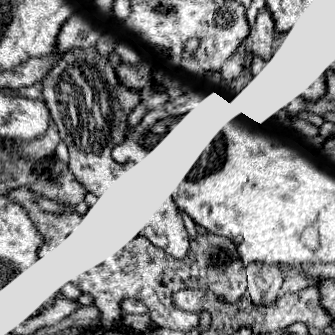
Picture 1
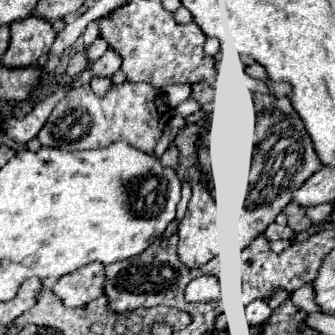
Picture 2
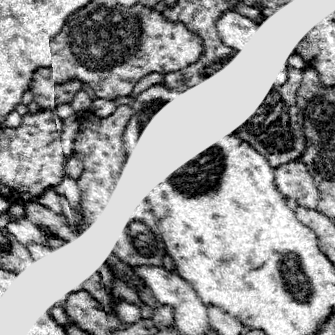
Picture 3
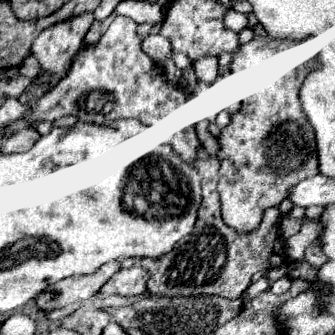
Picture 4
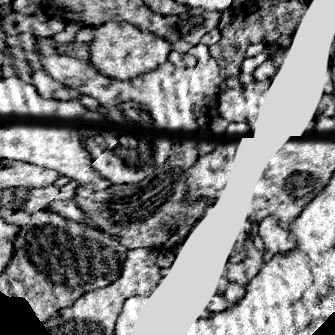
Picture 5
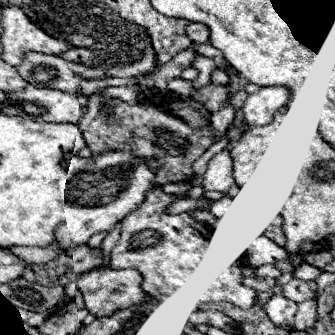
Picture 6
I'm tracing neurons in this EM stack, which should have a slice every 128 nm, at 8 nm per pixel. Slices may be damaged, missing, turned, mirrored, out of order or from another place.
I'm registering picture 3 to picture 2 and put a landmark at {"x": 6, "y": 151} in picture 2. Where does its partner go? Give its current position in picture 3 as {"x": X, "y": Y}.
{"x": 185, "y": 301}

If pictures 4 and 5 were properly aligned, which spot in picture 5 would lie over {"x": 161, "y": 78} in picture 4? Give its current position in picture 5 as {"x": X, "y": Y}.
{"x": 200, "y": 119}

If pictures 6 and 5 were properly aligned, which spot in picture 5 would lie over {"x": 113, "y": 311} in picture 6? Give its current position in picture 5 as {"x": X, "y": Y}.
{"x": 136, "y": 35}

